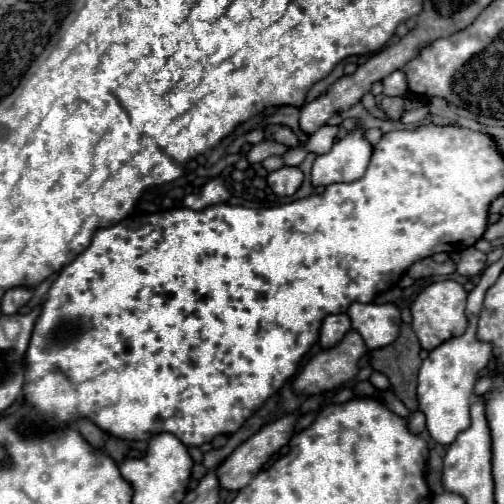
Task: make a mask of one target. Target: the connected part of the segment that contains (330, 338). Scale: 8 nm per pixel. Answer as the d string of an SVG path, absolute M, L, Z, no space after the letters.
M330 314L322 322L320 328L320 344L324 348L330 348L342 340L342 336L350 330L350 318L348 314Z

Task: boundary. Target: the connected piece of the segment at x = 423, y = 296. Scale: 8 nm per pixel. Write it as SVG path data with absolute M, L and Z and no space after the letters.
M442 280L426 286L410 306L412 330L416 332L420 346L430 352L430 348L436 348L438 344L442 344L442 340L448 340L450 336L458 336L458 332L464 332L466 330L464 308L466 308L466 290L462 288L462 284L454 280Z

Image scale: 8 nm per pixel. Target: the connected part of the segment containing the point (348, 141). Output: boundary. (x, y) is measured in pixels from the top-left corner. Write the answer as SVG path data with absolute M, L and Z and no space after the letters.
M346 118L342 126L348 134L334 142L332 150L318 156L312 166L312 184L328 186L334 182L354 182L364 176L372 146L364 136L364 128L356 118Z

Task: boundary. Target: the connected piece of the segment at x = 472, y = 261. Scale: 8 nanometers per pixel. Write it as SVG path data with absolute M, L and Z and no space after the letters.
M474 246L466 248L460 252L460 262L458 262L458 272L462 276L476 276L486 268L486 254L476 250Z

